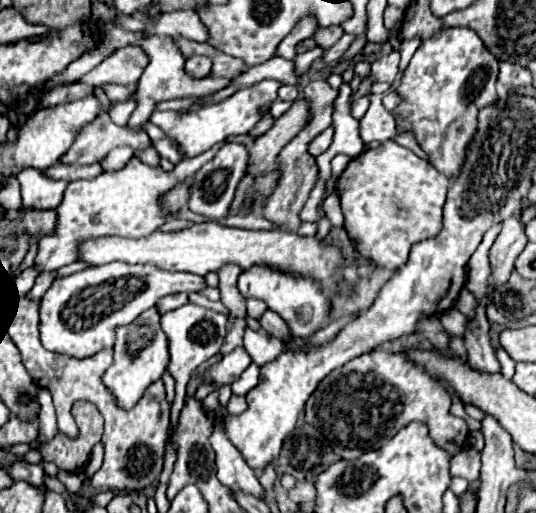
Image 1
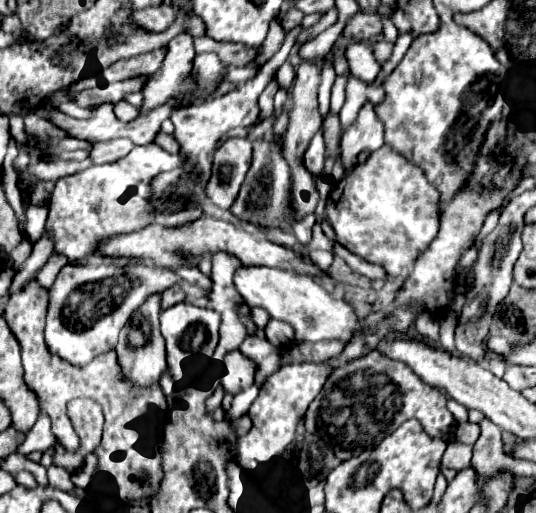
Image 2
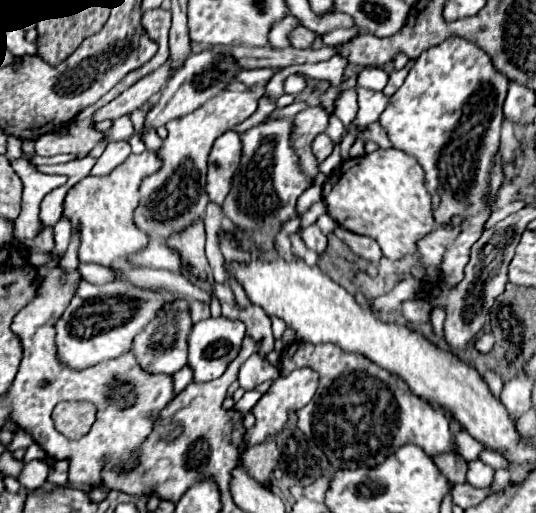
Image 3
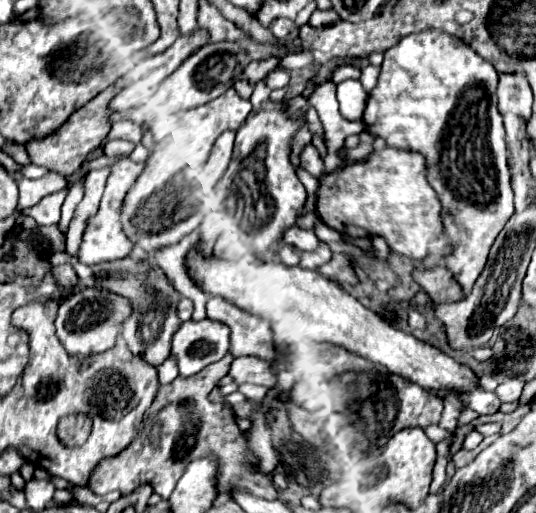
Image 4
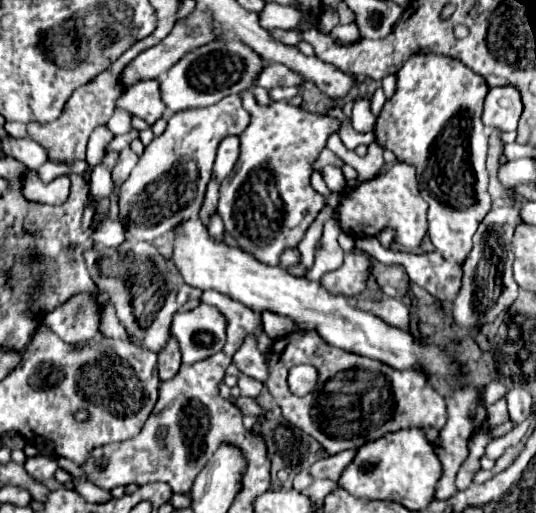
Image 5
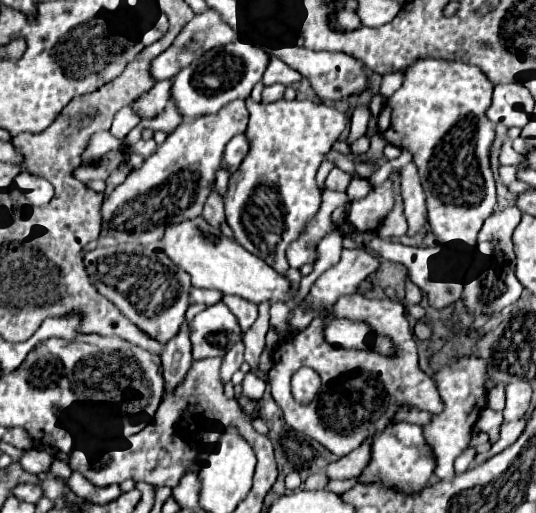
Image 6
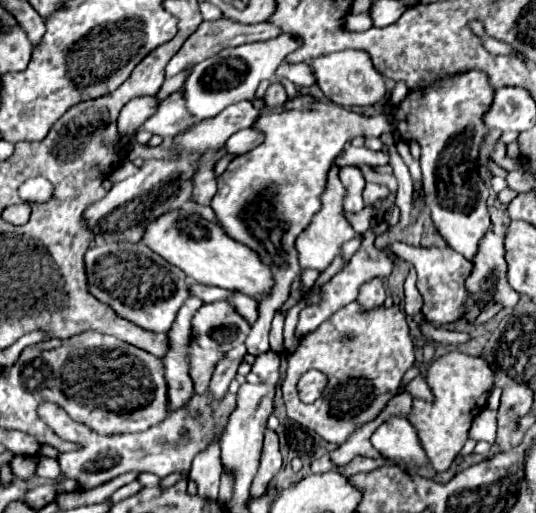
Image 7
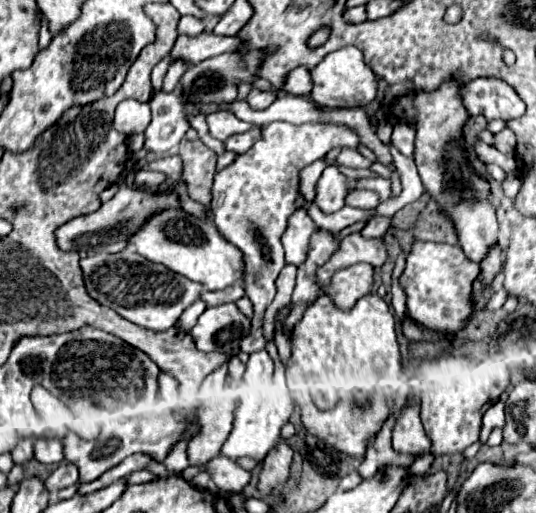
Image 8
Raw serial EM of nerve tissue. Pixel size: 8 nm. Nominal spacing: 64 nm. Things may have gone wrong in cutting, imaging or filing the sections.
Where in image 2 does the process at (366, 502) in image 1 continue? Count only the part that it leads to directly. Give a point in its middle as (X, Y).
(357, 488)

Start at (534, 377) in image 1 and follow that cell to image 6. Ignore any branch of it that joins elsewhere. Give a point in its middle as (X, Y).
(519, 395)

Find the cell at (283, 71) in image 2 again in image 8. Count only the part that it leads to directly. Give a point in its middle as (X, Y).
(261, 100)

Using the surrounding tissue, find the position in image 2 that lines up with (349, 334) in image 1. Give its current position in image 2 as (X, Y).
(357, 339)

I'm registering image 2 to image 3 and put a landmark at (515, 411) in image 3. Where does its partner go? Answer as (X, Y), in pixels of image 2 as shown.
(513, 387)

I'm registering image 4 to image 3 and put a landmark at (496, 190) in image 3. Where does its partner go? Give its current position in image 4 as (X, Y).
(513, 175)

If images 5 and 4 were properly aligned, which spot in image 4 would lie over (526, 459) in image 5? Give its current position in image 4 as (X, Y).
(513, 436)

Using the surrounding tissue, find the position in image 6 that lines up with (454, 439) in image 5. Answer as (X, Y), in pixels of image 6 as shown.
(450, 428)

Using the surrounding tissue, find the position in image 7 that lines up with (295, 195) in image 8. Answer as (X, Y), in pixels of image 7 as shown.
(316, 190)

